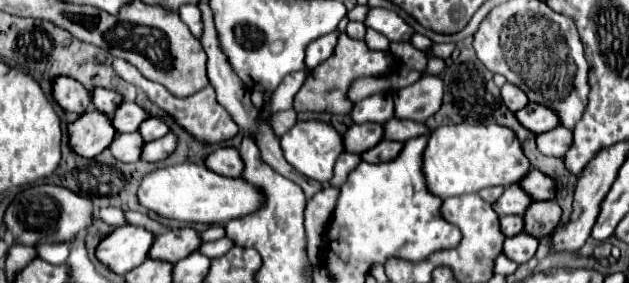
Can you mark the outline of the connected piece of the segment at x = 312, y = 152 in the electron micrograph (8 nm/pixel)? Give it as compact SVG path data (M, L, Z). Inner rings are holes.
M310 119L310 121L296 121L296 125L280 139L282 151L286 161L296 167L302 175L320 181L320 183L328 183L332 179L332 169L334 163L338 159L340 153L344 153L344 141L342 135L328 123L318 121L318 119Z

